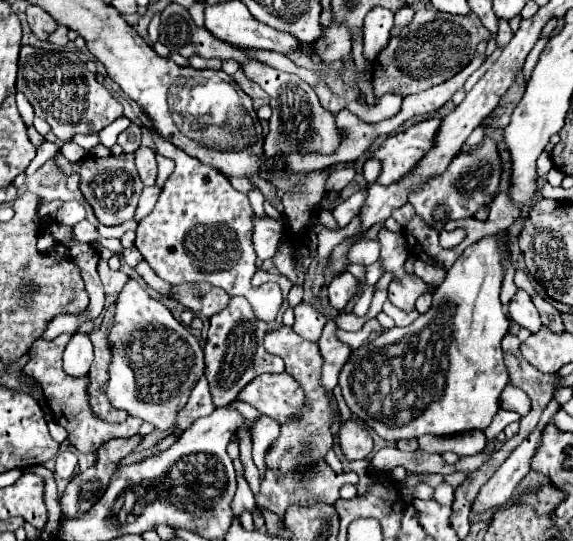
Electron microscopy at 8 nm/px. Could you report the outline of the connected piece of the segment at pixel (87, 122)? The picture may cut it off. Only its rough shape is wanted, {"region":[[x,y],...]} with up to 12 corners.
{"region":[[21,46],[17,90],[69,142],[123,116],[75,52]]}

